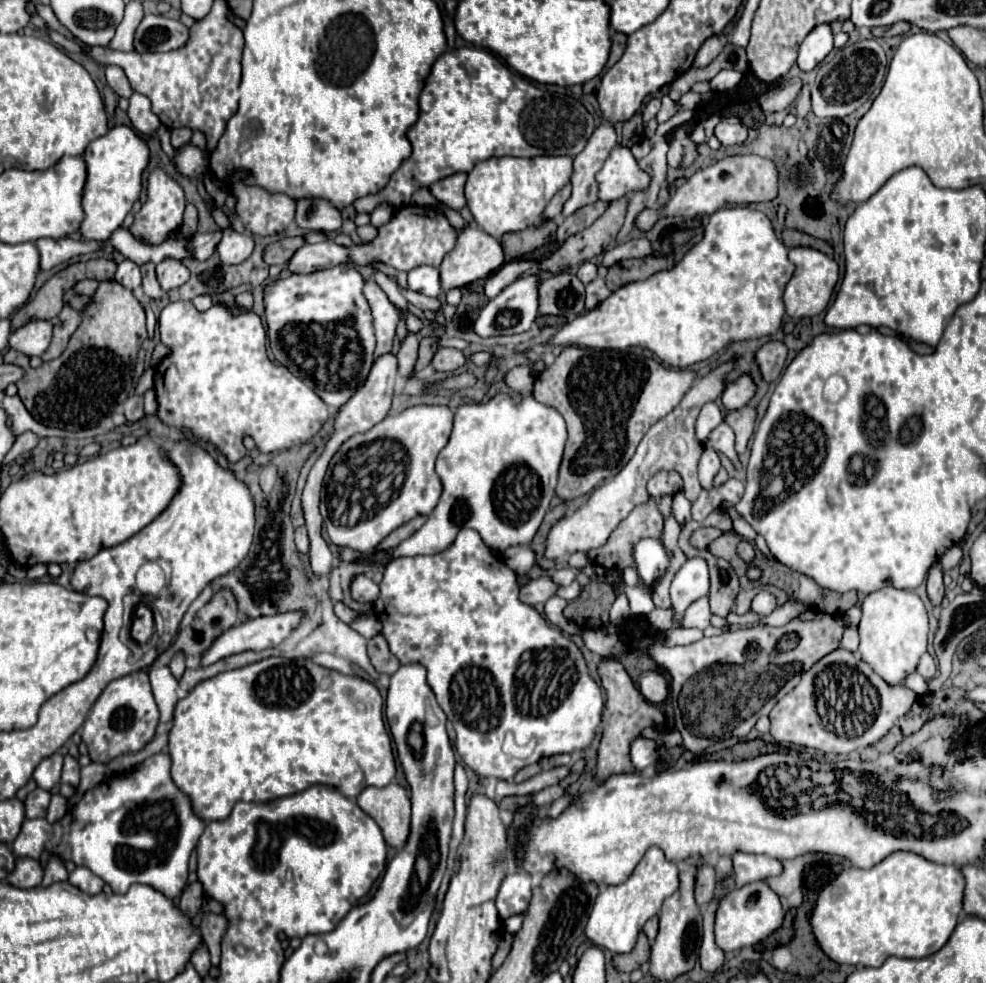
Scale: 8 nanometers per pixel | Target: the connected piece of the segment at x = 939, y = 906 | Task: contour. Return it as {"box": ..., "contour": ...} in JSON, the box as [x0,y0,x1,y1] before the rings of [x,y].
{"box":[809,851,963,967],"contour":[[[897,851],[885,857],[873,869],[845,867],[837,879],[823,887],[809,913],[811,931],[823,953],[835,963],[855,967],[881,967],[887,957],[921,959],[939,951],[953,933],[963,905],[963,875],[955,865],[939,865],[915,853]]]}

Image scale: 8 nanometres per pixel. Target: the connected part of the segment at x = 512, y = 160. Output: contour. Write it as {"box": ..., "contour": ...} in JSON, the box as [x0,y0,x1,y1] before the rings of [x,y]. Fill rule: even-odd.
{"box":[465,157,573,237],"contour":[[[491,157],[485,161],[479,161],[473,171],[469,173],[467,185],[465,185],[465,197],[467,207],[473,213],[475,223],[489,233],[491,237],[501,237],[509,231],[523,231],[527,227],[533,227],[541,223],[541,213],[545,205],[551,201],[551,197],[569,183],[573,173],[573,157]]]}

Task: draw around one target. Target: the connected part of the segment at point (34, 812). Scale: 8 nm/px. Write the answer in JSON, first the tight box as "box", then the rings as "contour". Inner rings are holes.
{"box":[23,789,51,819],"contour":[[[35,789],[31,791],[23,805],[25,805],[25,817],[27,819],[35,819],[35,817],[45,817],[47,815],[47,807],[49,807],[49,799],[51,795],[45,789]]]}

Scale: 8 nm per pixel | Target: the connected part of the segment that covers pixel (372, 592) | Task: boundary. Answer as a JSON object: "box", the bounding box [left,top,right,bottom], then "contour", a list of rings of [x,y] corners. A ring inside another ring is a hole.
{"box":[351,575,379,603],"contour":[[[355,575],[351,581],[351,597],[359,603],[373,603],[379,597],[379,585],[367,575]]]}

